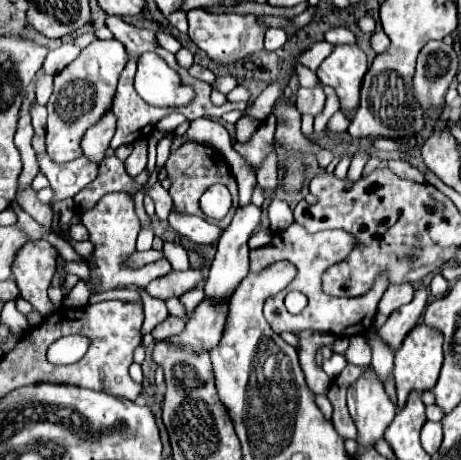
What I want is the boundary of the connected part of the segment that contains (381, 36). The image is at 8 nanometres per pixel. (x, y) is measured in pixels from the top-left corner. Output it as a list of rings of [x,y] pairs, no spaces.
[[[376,31],[370,41],[372,41],[372,49],[374,49],[376,53],[384,53],[384,51],[390,47],[390,39],[386,37],[384,31]]]

